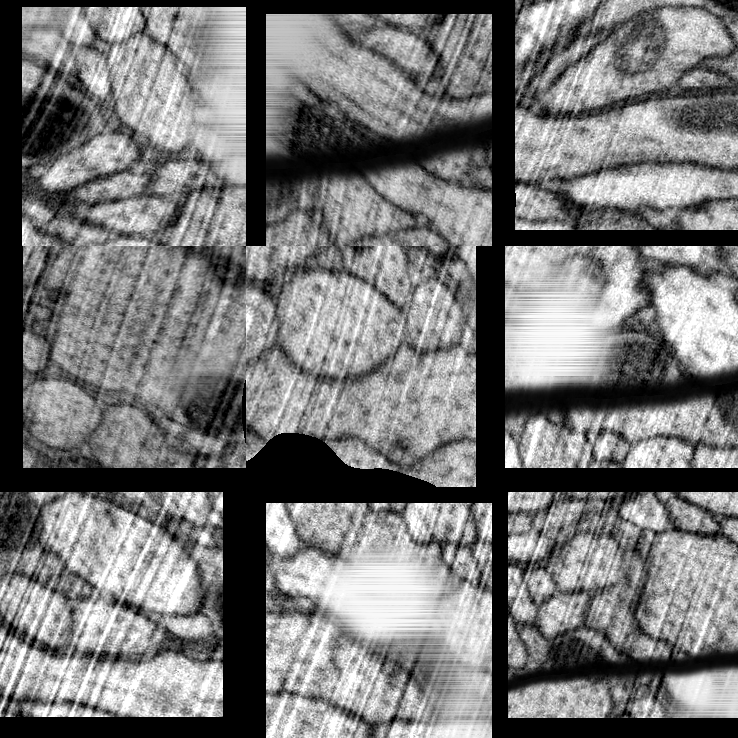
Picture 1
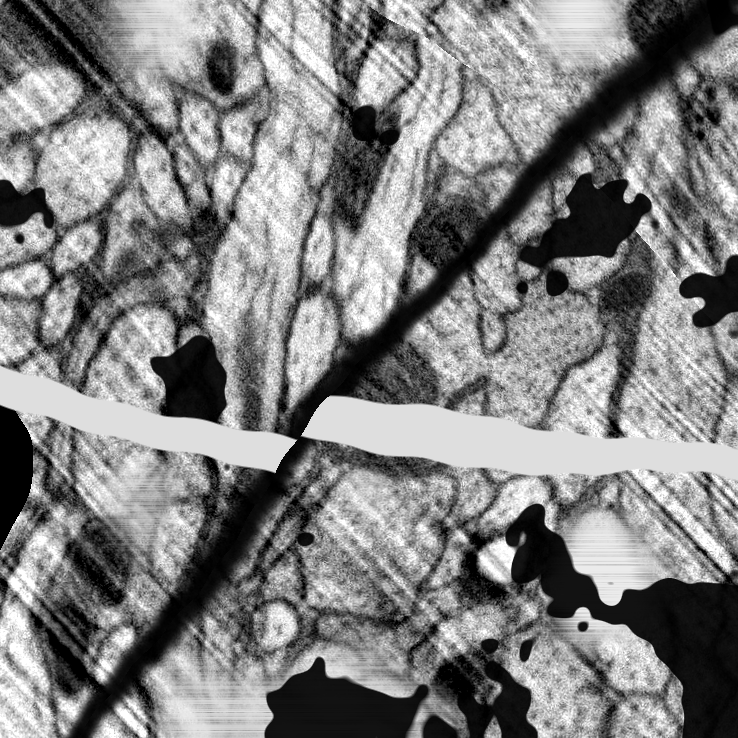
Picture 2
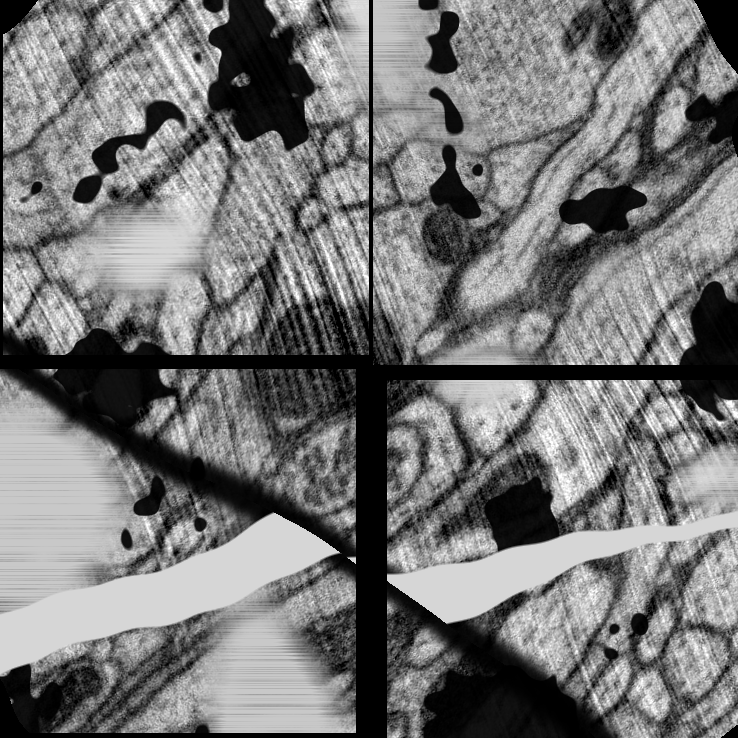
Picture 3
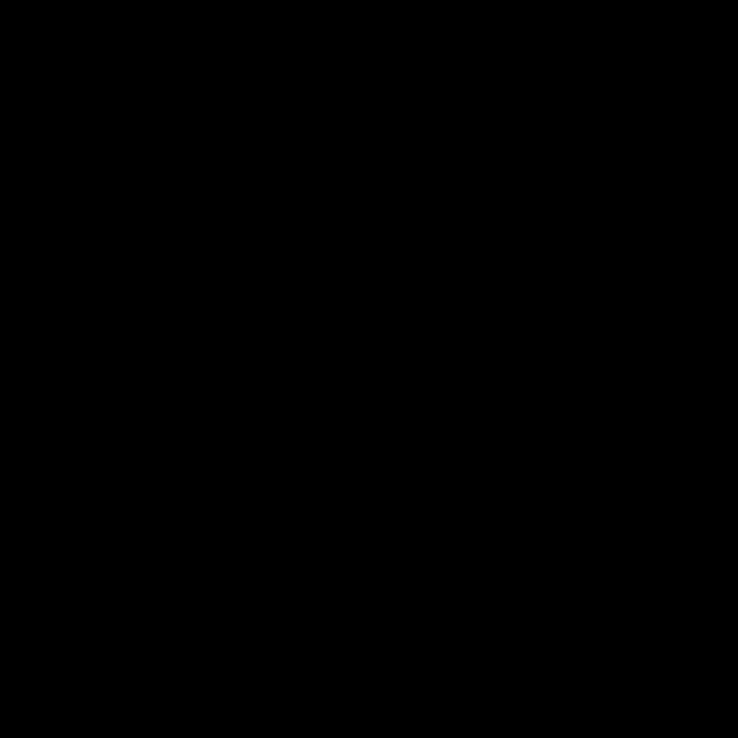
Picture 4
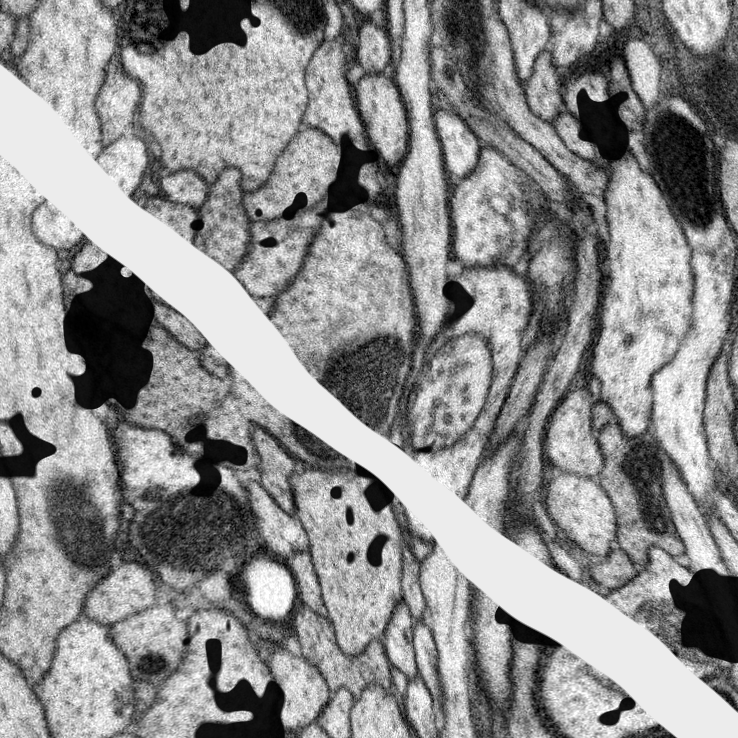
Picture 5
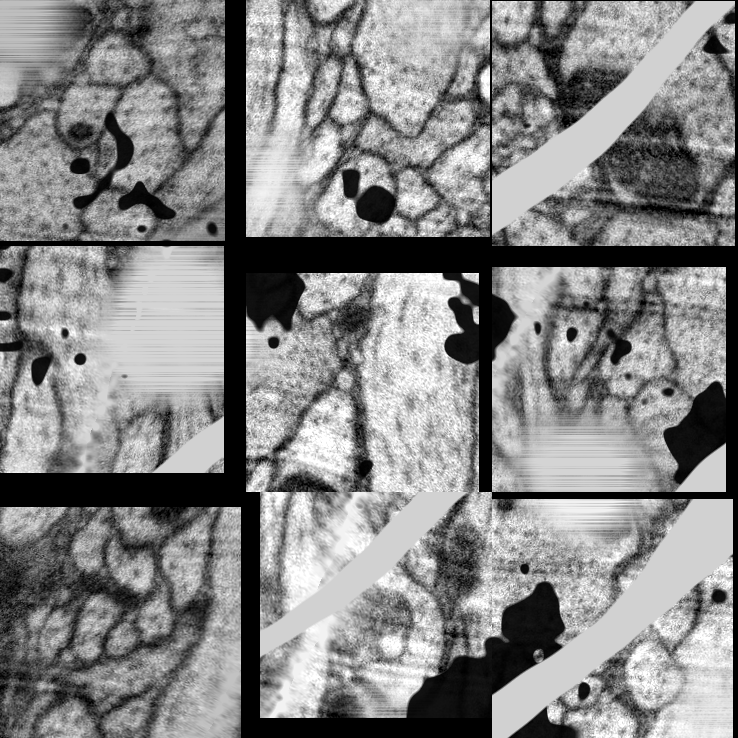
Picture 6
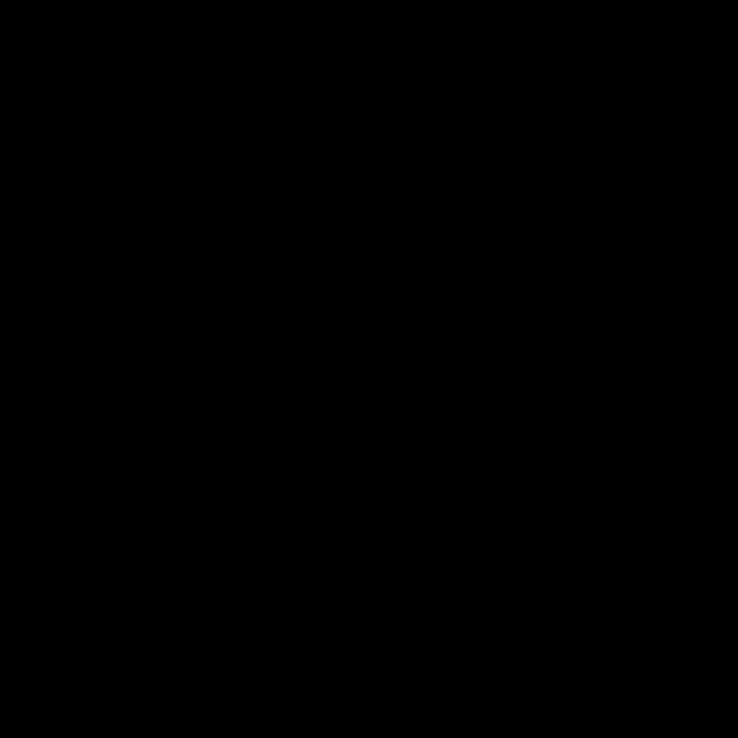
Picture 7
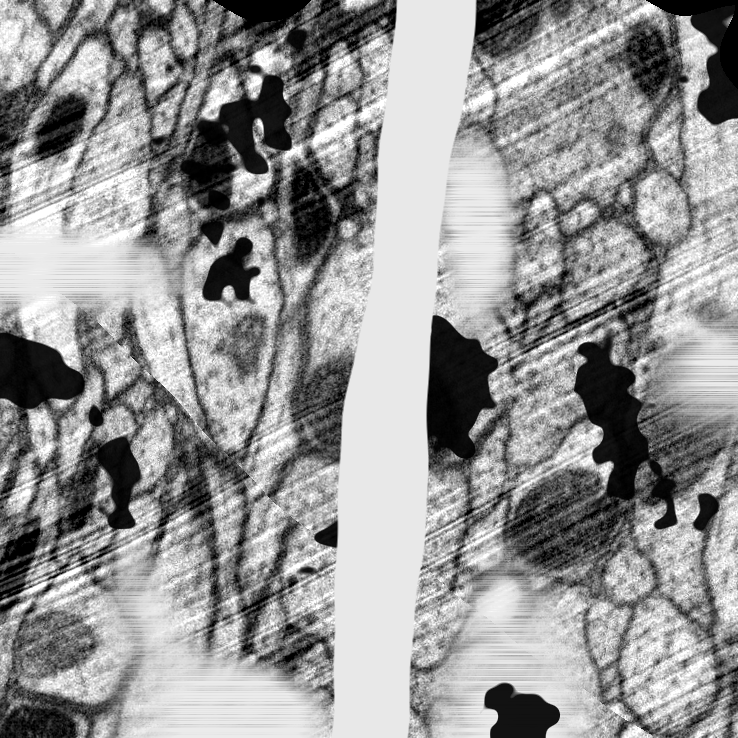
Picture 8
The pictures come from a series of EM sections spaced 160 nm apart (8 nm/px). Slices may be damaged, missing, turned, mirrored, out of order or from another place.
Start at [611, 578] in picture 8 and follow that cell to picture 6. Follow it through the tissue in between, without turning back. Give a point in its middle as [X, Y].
[110, 60]

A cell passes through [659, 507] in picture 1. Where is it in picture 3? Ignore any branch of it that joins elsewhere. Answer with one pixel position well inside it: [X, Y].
[186, 540]

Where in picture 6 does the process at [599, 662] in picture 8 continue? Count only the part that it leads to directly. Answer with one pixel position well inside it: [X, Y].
[85, 109]

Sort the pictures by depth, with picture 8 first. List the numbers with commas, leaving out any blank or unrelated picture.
8, 5, 6, 3, 2, 1

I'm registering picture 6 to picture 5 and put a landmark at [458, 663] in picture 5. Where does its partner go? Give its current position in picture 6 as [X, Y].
[278, 122]

